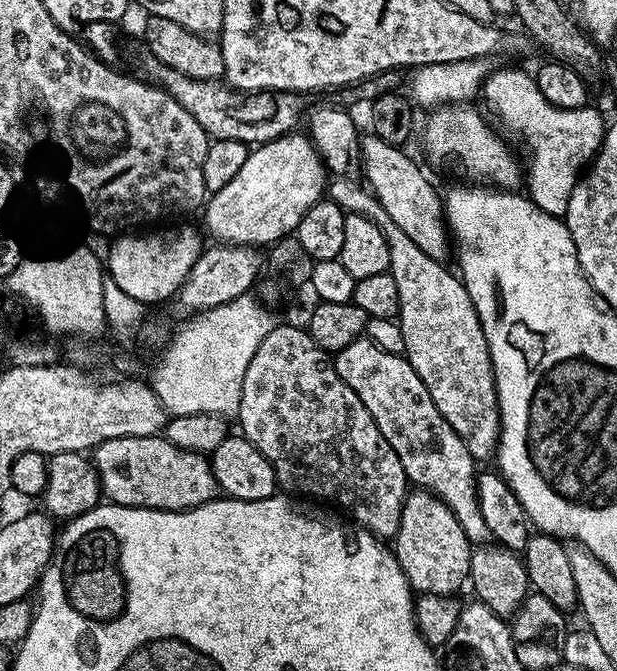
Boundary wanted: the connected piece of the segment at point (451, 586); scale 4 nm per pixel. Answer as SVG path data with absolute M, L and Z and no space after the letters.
M423 490L409 491L404 497L402 522L394 537L394 551L413 593L434 596L451 596L459 593L459 588L463 584L465 587L468 580L473 547L474 545L466 538L462 526L458 524L458 518L454 518L452 511L438 497Z

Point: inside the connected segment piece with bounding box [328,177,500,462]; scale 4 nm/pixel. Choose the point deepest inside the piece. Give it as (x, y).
(443, 339)

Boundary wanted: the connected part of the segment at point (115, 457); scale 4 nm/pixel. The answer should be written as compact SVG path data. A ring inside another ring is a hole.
M160 434L110 438L94 449L94 463L103 495L114 504L131 508L156 508L159 512L185 512L215 500L218 496L211 459L202 452L182 450Z

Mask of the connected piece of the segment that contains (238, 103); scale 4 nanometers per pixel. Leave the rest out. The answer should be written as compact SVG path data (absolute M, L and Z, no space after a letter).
M90 22L83 29L82 36L87 47L106 64L119 65L123 71L139 76L164 88L178 101L190 114L194 114L194 120L198 126L202 126L212 140L237 140L249 146L265 144L271 140L277 140L279 136L289 135L296 123L301 123L304 104L299 95L294 92L238 92L229 88L223 79L199 80L182 74L182 70L174 70L166 66L148 48L147 43L120 44L116 48L115 23Z

